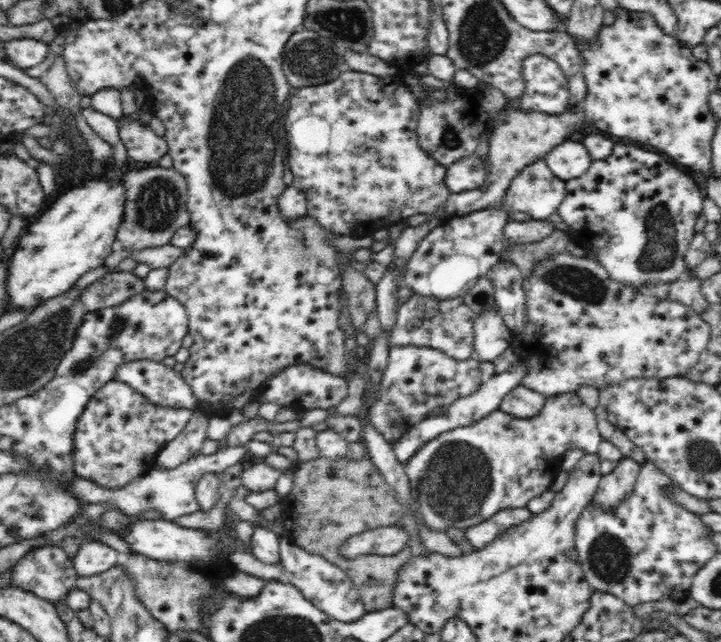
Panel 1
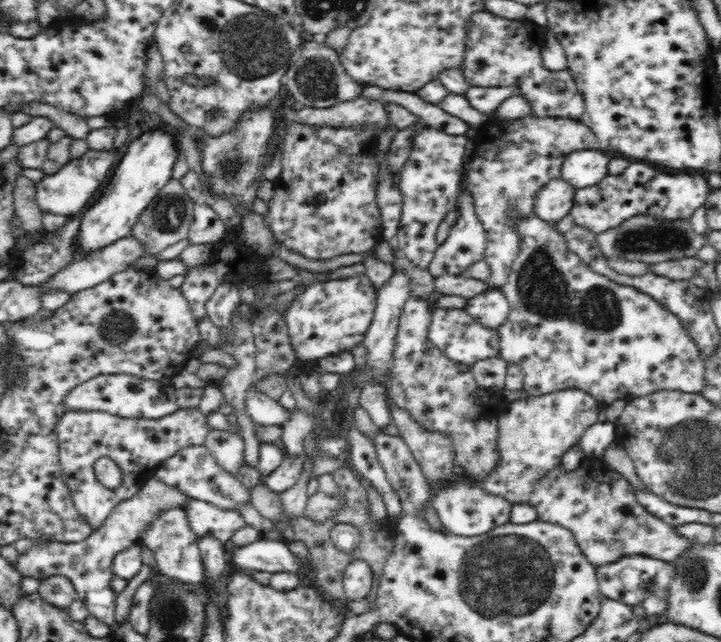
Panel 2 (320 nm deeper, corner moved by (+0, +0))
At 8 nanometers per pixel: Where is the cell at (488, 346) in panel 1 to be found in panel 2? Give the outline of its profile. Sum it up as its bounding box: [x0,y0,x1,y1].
[464,290,510,329]

